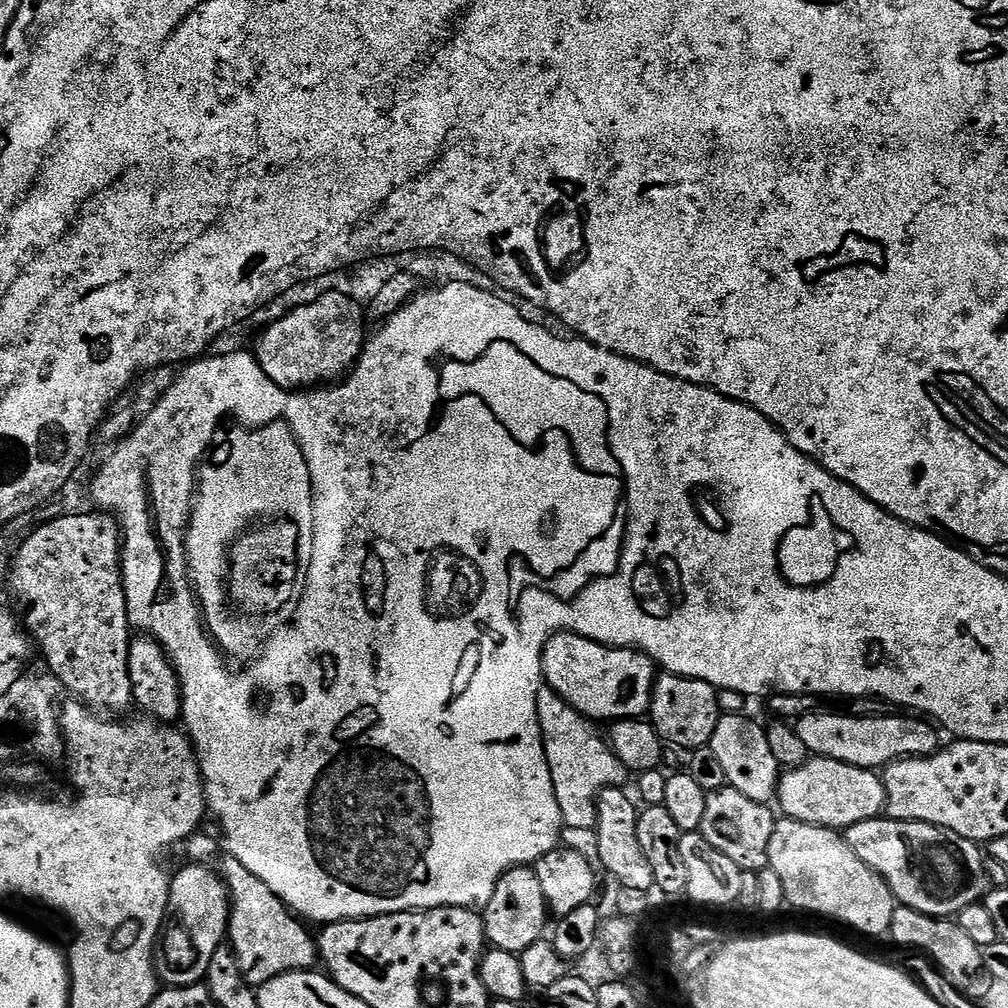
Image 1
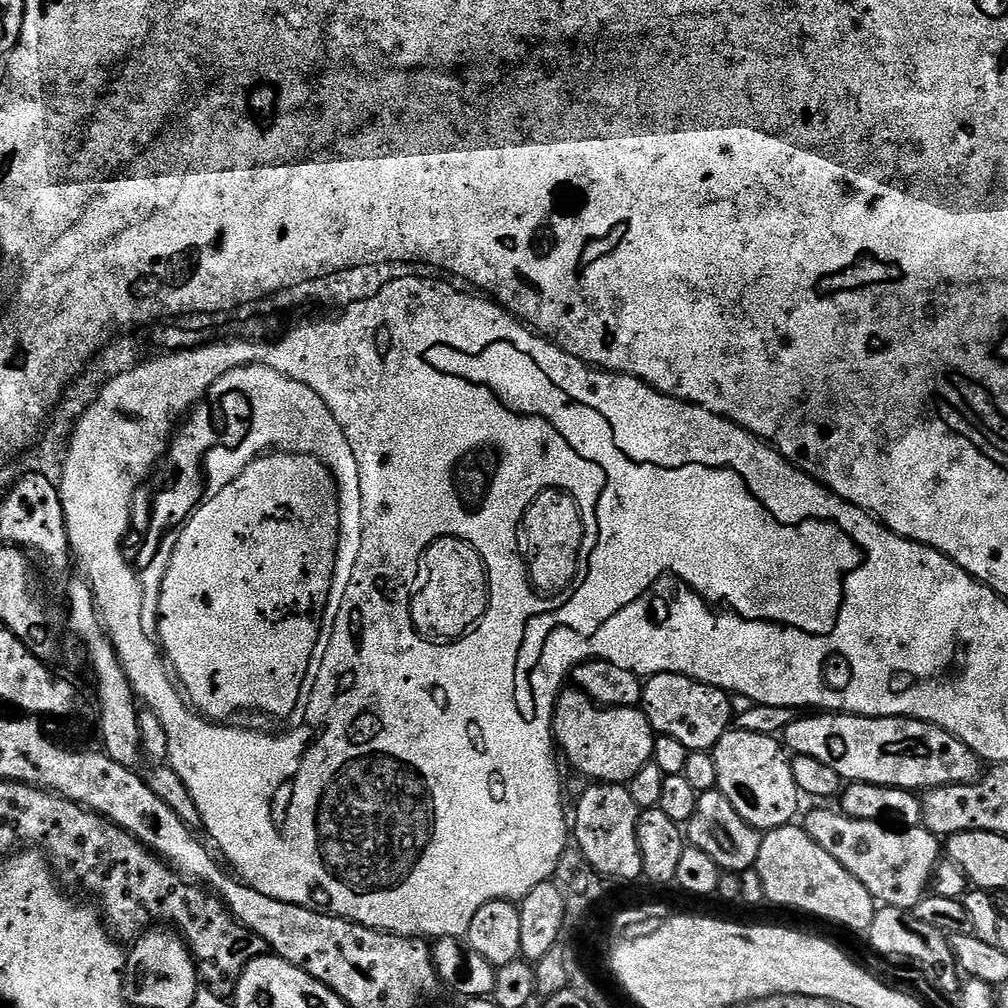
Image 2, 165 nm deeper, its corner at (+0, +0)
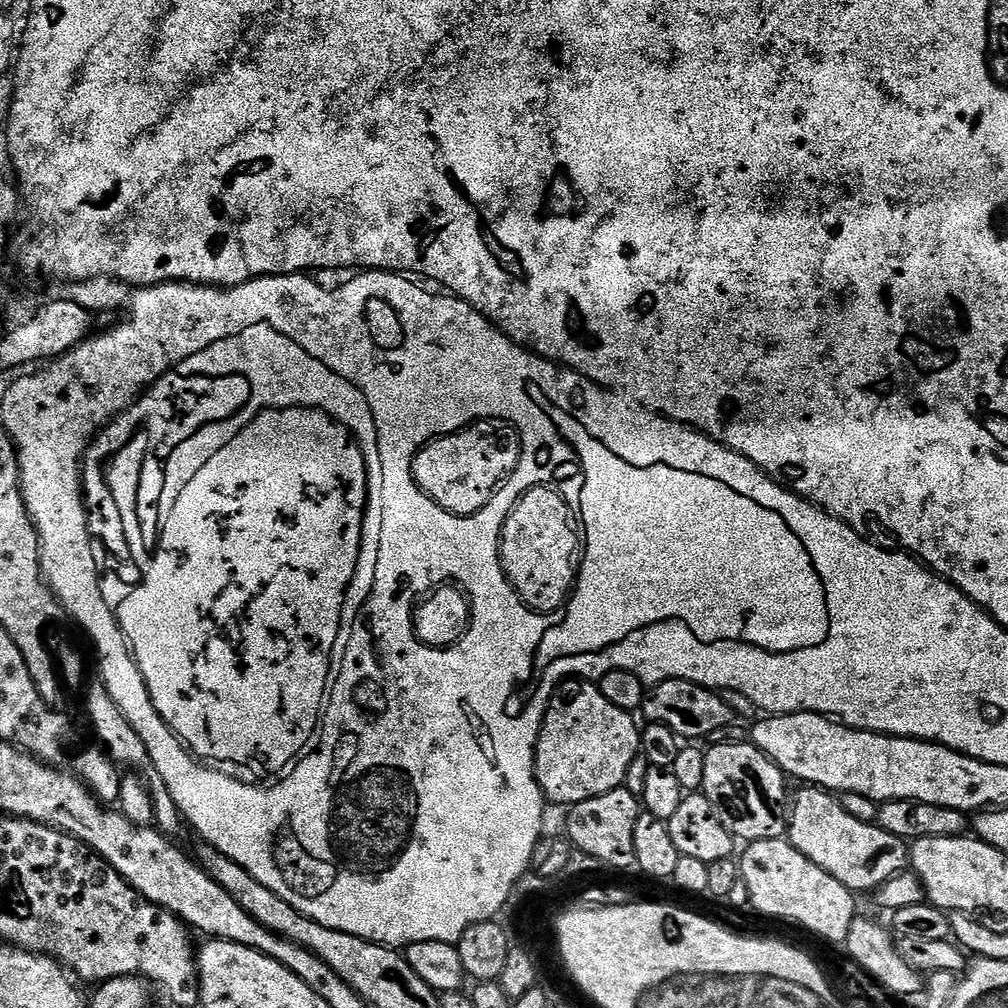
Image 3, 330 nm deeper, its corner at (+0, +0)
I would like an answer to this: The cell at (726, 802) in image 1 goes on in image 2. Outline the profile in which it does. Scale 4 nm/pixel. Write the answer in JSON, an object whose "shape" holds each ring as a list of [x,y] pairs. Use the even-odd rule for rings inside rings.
{"shape":[[[718,790],[701,792],[697,795],[694,814],[686,825],[686,840],[691,847],[702,850],[725,873],[739,874],[756,867],[758,850],[762,850],[764,841],[761,829],[750,826],[734,806]]]}

